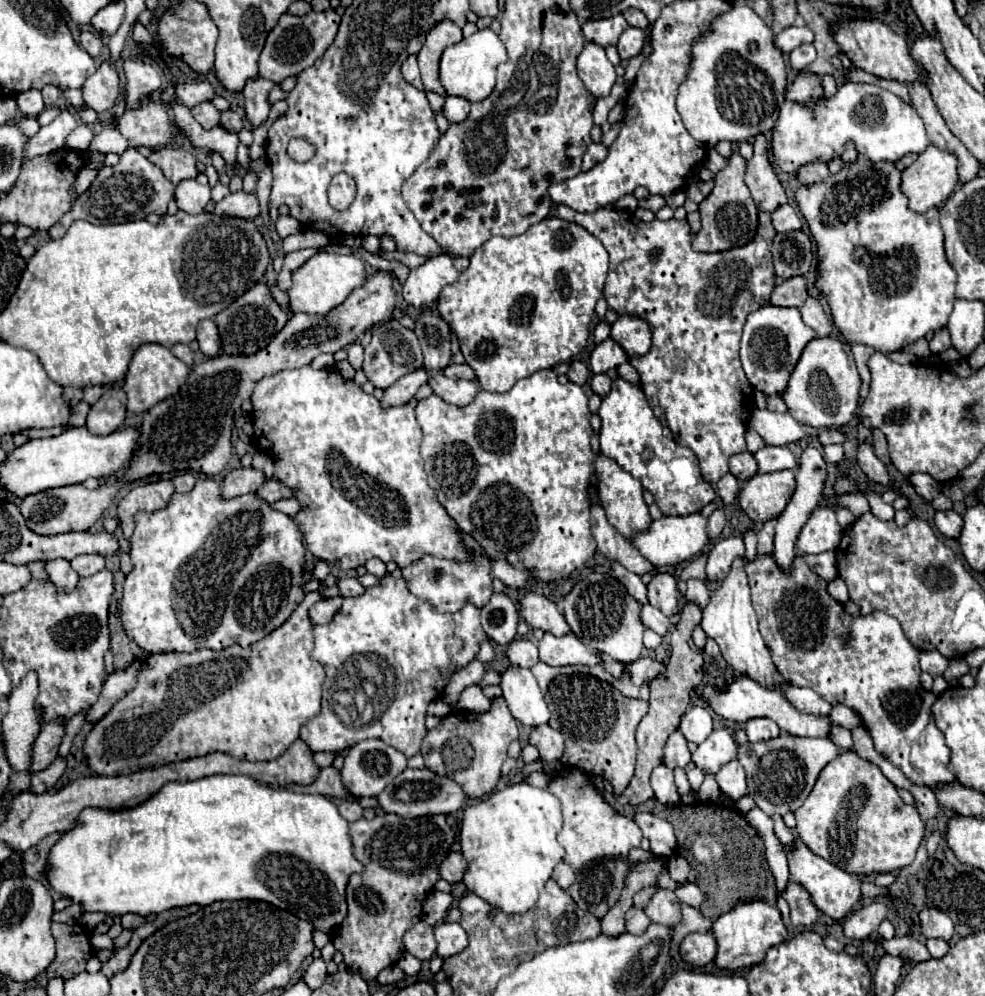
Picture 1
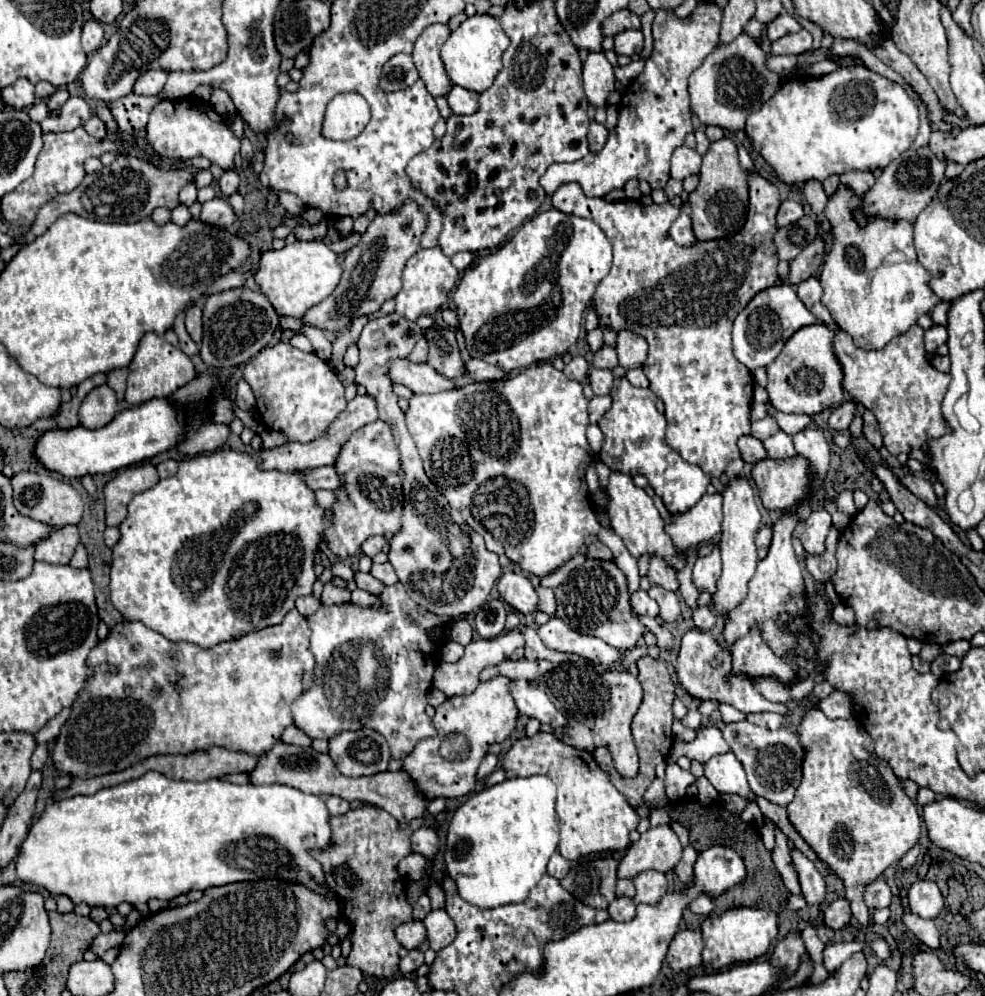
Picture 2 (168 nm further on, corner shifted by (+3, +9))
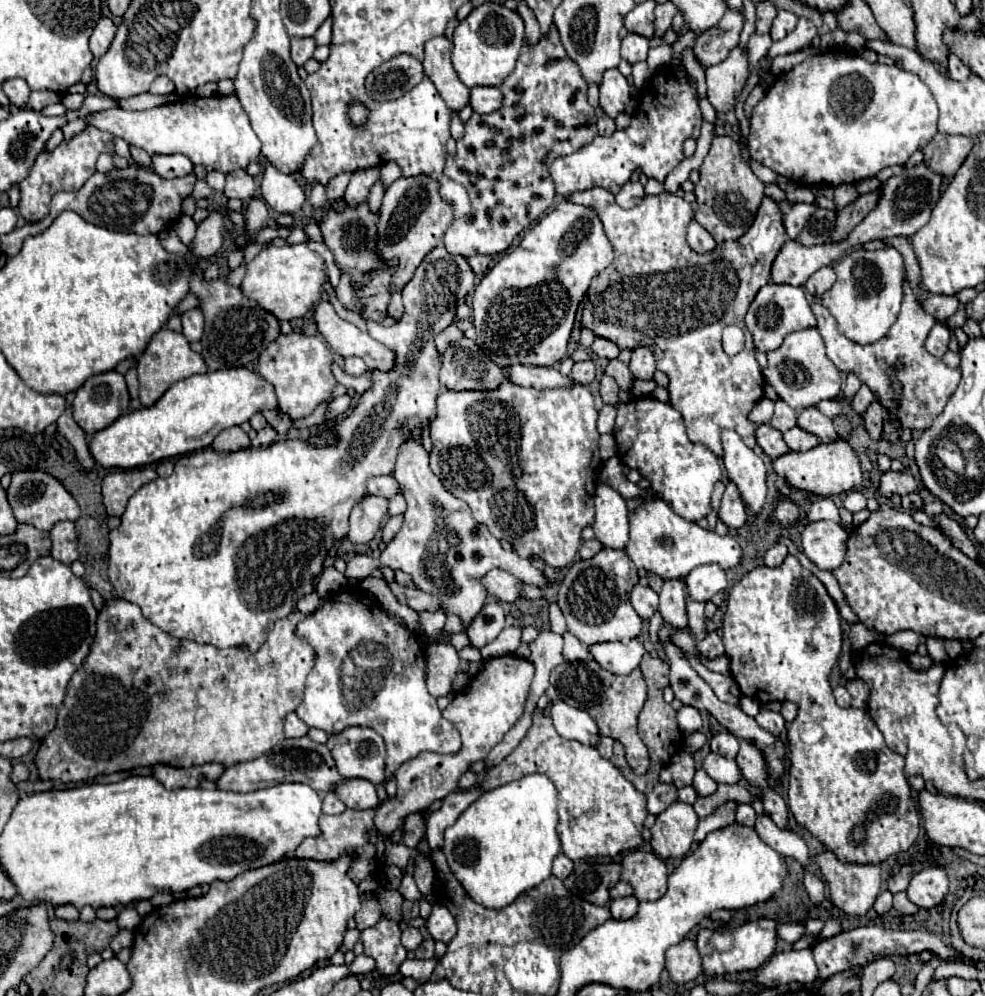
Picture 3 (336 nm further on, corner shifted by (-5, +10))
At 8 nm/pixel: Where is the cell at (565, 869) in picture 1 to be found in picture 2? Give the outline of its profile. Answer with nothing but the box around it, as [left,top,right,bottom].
[548,853,570,879]

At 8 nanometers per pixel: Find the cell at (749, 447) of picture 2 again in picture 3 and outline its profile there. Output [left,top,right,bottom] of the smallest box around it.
[756,424,788,460]

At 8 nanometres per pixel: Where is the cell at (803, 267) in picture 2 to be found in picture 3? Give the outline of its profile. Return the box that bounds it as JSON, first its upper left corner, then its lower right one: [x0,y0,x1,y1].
[832,190,880,242]

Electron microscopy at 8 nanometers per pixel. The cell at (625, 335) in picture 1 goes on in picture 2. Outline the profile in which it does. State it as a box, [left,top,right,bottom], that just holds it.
[616,329,648,369]

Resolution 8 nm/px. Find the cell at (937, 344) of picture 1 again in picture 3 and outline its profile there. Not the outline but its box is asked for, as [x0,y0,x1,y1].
[924,322,950,358]

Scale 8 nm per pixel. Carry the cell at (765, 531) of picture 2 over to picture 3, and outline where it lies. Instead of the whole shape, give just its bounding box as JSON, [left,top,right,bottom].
[764,544,788,568]

